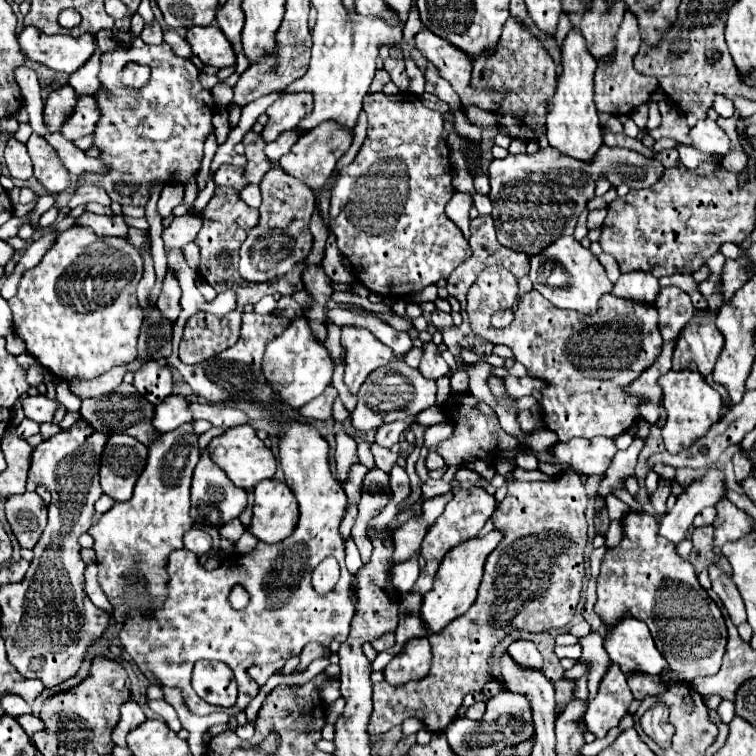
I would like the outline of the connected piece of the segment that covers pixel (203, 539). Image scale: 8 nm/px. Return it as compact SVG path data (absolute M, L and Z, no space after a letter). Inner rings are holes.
M190 529L184 535L184 547L190 549L194 555L206 555L212 547L212 537L202 529Z

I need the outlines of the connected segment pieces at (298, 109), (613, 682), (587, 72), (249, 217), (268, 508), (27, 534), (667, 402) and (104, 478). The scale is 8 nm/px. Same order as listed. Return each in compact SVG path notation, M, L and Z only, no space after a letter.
M284 91L270 107L268 107L268 125L262 131L264 141L274 141L282 131L290 131L296 123L312 111L312 93L288 93Z
M610 663L600 681L598 695L588 703L588 711L584 715L586 729L596 737L606 737L606 733L612 727L618 727L620 719L628 713L632 699L634 697L626 685L626 675L620 673L616 663Z
M570 31L562 49L562 77L556 85L556 93L548 107L546 135L550 147L586 163L594 159L596 151L604 143L598 111L594 105L594 73L596 73L596 59L590 57L584 45L584 37L580 37L580 31Z
M220 165L220 169L214 173L214 183L216 183L216 195L202 213L204 225L196 237L196 245L200 247L200 253L202 253L206 263L212 263L212 261L216 263L218 255L230 255L232 261L236 261L236 255L238 255L242 241L254 229L260 215L258 215L258 209L248 207L240 199L240 191L248 185L248 181L244 181L244 169L242 167Z
M264 479L254 487L254 515L248 533L264 543L276 543L292 535L298 521L296 497L286 483Z
M38 493L12 495L6 501L6 519L24 549L32 549L46 529L46 505Z
M696 369L686 371L668 371L660 377L662 393L664 393L664 407L668 411L668 421L662 427L662 439L668 453L678 453L680 449L688 449L696 443L708 429L720 419L720 405L722 399L716 389L712 389Z
M112 435L100 467L102 491L114 501L128 501L148 459L148 447L128 435Z

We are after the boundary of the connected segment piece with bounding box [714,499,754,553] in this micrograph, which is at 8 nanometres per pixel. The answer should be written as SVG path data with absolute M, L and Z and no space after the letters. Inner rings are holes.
M722 499L718 505L718 515L714 519L714 531L716 531L716 553L720 553L720 547L726 541L736 541L752 531L754 519L748 517L742 509L738 509L728 499Z

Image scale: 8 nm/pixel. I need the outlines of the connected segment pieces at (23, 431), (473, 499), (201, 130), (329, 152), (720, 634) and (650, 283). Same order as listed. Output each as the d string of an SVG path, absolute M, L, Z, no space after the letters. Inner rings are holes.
M24 418L17 426L16 431L21 439L26 440L29 437L38 434L40 432L40 426L38 423L28 418Z
M456 479L450 481L450 487L452 487L452 495L454 495L452 501L444 509L444 513L436 519L436 523L428 529L428 533L426 533L426 537L422 541L422 557L426 561L426 565L420 569L420 577L414 583L414 587L412 587L412 591L420 593L420 595L424 595L424 593L428 593L432 589L434 575L436 575L436 571L438 571L444 555L448 553L448 549L452 549L454 545L460 545L460 543L472 539L472 537L476 537L476 533L484 527L484 523L490 519L490 515L496 509L494 497L488 495L488 493L484 493L482 487L464 489L460 485L460 481L456 481Z
M166 43L148 45L146 49L118 45L118 49L104 53L100 69L104 89L96 93L102 117L94 131L94 145L102 149L100 159L110 165L112 171L108 175L86 173L78 179L78 185L102 185L112 201L126 203L126 199L116 193L114 185L116 181L128 181L136 185L136 193L128 197L128 203L144 207L148 201L148 185L154 179L186 183L190 177L196 177L204 157L204 141L214 131L214 99L212 93L200 85L198 75L200 71L194 63L176 57ZM132 61L150 61L150 81L142 89L120 87L120 71Z
M322 123L312 129L310 133L302 135L302 137L294 143L294 147L290 149L290 153L284 155L284 157L280 157L280 161L278 161L278 167L280 167L284 173L296 177L300 183L304 183L308 189L312 189L312 193L314 193L314 197L316 197L316 209L318 209L318 213L320 213L320 217L322 217L322 221L324 221L324 225L326 225L328 229L330 229L330 225L328 225L330 189L328 189L326 185L328 185L330 177L332 177L334 171L336 171L338 159L348 151L350 143L352 143L352 135L350 135L346 129L340 129L340 125L336 125L336 123Z
M630 511L622 517L622 541L616 547L606 549L596 583L598 599L594 611L606 629L612 629L612 625L616 625L614 621L620 621L620 617L636 617L648 625L658 651L682 679L692 681L718 673L726 647L724 619L720 619L714 601L698 583L694 565L676 553L674 543L660 537L654 515ZM658 571L660 575L654 575ZM714 613L716 623L712 623Z
M622 273L612 293L622 299L654 305L658 291L660 291L658 279L652 277L650 273Z

